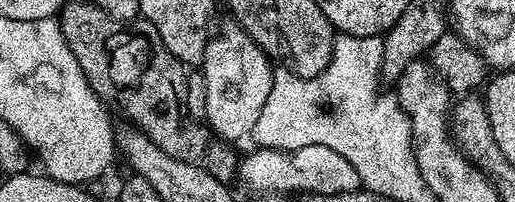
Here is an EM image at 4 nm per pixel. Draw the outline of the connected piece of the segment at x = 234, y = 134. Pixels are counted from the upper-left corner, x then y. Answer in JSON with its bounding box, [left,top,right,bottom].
[200,22,276,142]

